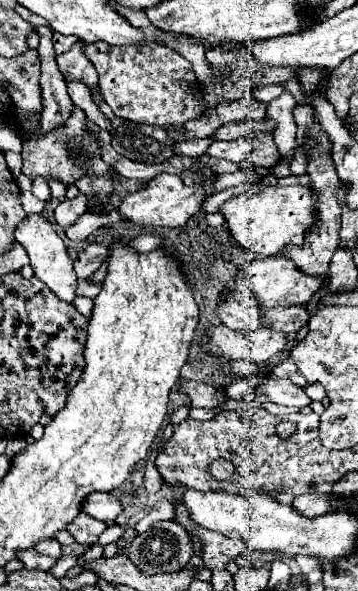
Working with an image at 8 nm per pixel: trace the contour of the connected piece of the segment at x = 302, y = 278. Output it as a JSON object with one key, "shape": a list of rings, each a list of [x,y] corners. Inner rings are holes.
{"shape":[[[268,257],[268,259],[256,259],[250,263],[250,267],[244,271],[244,275],[252,281],[254,291],[258,295],[258,303],[264,309],[272,309],[272,307],[290,307],[292,303],[308,303],[310,297],[322,287],[324,279],[328,277],[328,273],[324,275],[308,275],[302,273],[288,257]]]}

